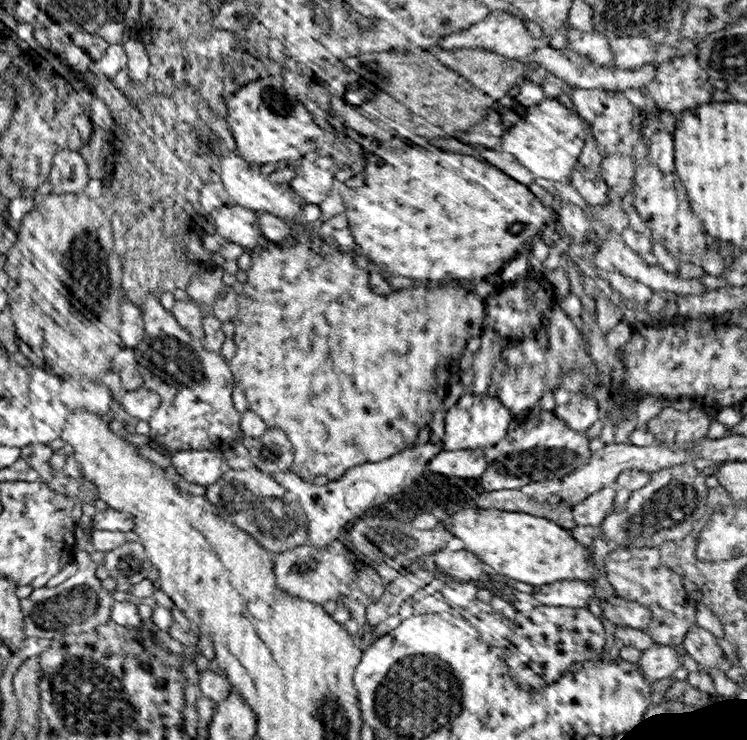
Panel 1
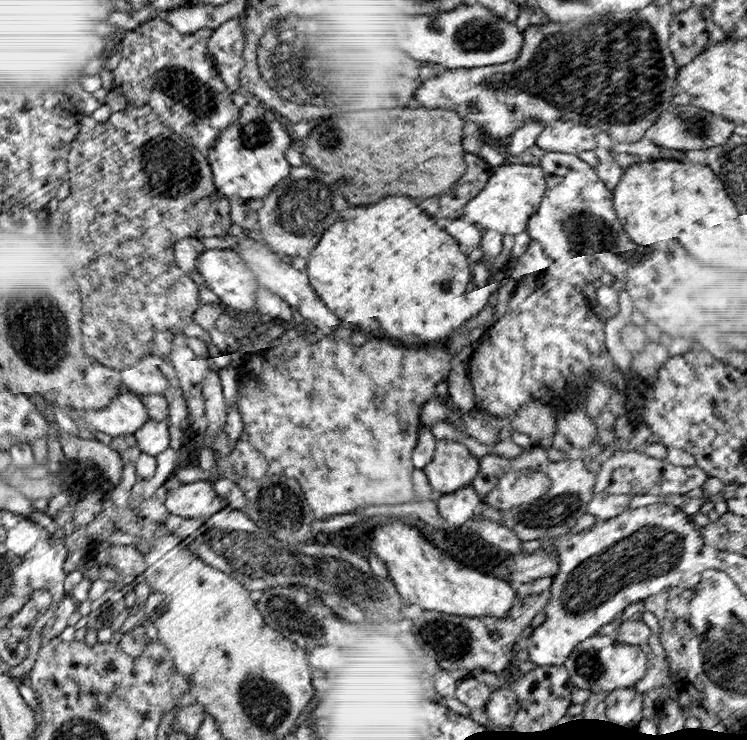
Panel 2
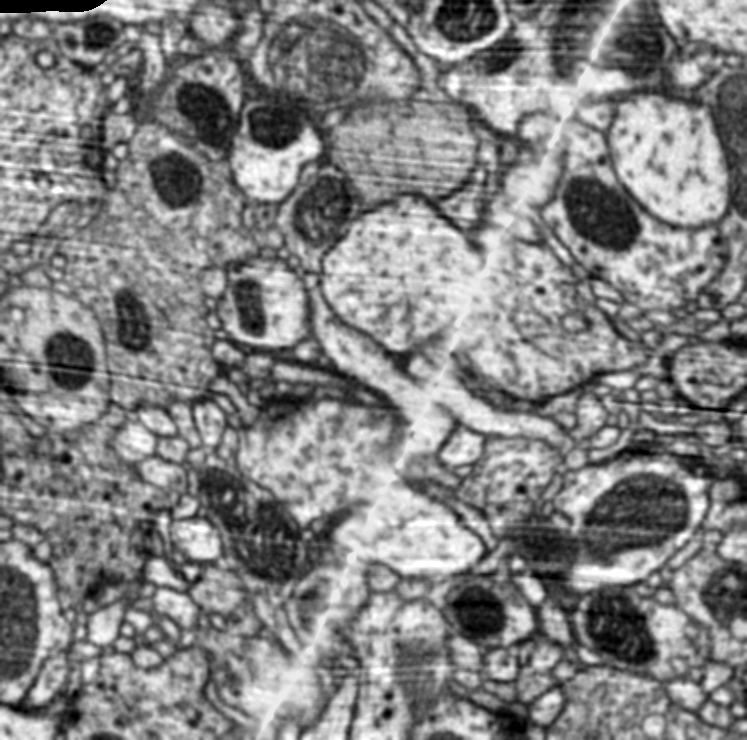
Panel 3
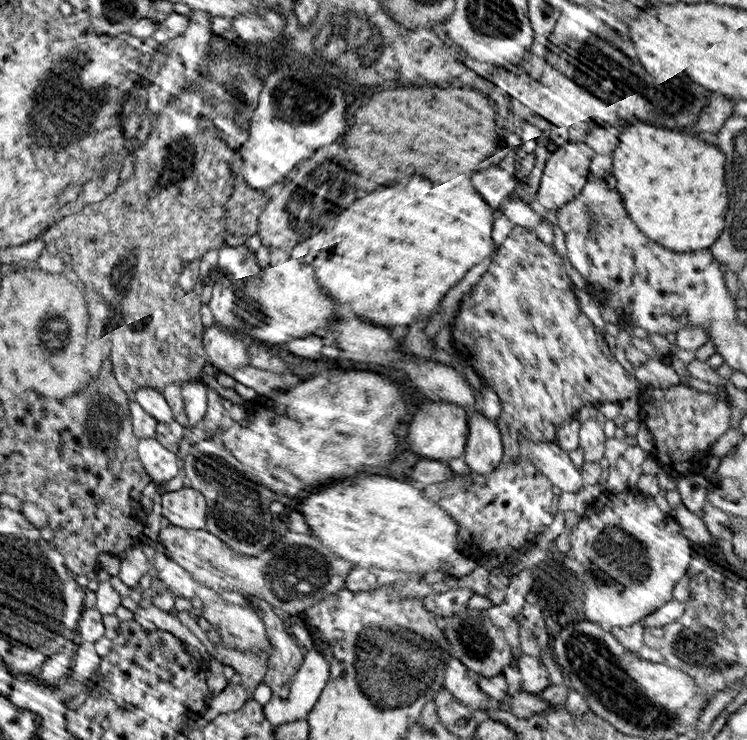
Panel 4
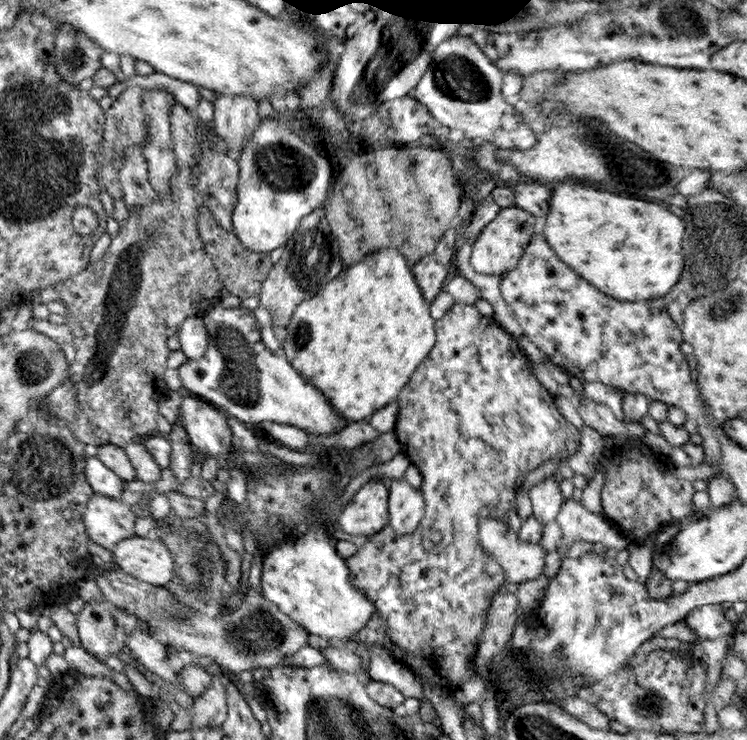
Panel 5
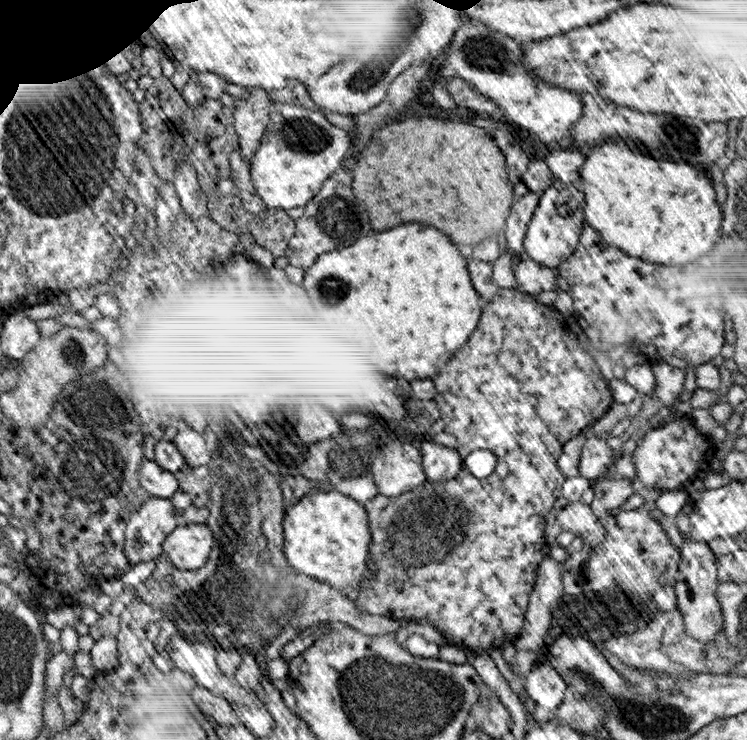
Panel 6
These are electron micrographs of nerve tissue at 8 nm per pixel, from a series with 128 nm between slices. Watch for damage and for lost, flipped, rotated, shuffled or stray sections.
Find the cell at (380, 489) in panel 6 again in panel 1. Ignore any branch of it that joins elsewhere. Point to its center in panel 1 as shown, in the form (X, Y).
(473, 423)

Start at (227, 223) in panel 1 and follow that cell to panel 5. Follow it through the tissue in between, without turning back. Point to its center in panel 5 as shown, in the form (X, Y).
(256, 388)

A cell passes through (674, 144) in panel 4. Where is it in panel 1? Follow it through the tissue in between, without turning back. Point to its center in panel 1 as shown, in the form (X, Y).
(742, 171)

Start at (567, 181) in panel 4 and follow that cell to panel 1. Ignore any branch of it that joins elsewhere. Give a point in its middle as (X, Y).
(545, 142)

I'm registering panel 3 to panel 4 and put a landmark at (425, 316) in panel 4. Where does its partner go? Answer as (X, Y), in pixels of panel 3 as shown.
(416, 349)

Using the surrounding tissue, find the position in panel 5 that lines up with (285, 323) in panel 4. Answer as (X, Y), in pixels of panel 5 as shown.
(262, 400)

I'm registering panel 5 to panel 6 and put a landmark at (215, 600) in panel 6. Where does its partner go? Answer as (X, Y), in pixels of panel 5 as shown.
(180, 613)

